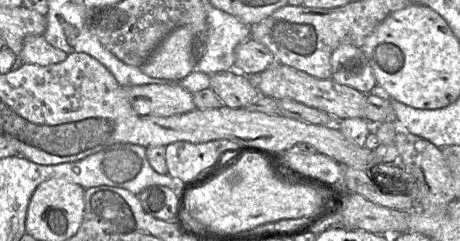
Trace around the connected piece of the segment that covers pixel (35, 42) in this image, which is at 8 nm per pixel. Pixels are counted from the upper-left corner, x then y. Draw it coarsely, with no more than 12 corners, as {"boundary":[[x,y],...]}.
{"boundary":[[29,35],[19,59],[47,66],[63,62],[64,51],[50,45],[44,35]]}

